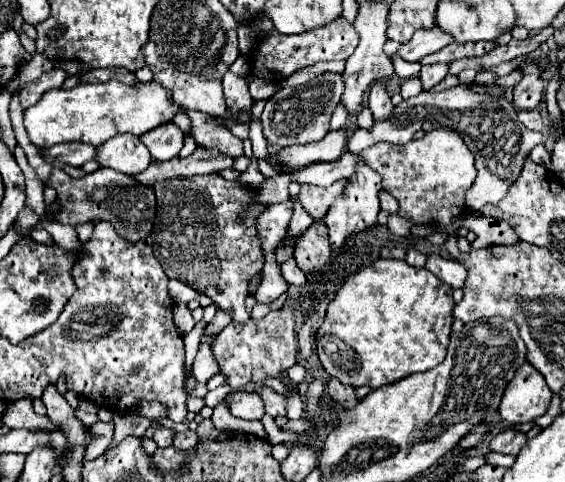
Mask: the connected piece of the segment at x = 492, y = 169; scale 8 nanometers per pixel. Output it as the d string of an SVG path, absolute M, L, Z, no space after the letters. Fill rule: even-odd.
M456 85L448 91L442 93L426 93L422 91L416 97L410 97L402 101L398 107L394 107L394 117L388 121L376 121L372 131L366 129L356 129L348 137L348 151L360 153L362 149L380 143L380 141L390 141L390 143L406 143L412 139L412 135L422 127L424 121L434 121L440 123L442 127L454 129L462 135L464 143L470 147L474 155L474 165L478 169L478 177L470 191L466 193L466 207L472 211L482 209L486 203L494 203L492 195L504 195L512 181L518 177L518 169L522 167L526 155L532 151L534 145L544 143L544 135L538 131L528 131L520 121L518 121L518 109L514 103L500 95L490 95L490 93L476 93L470 89L470 85ZM508 151L508 155L516 159L496 159L498 153L502 155Z

